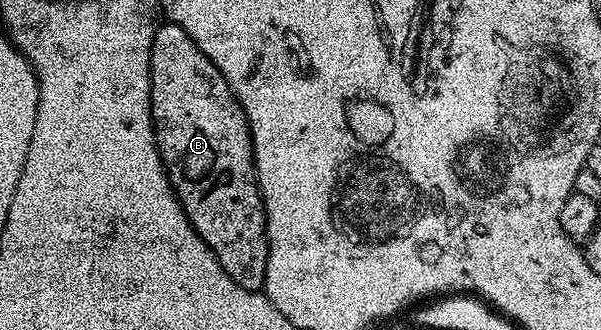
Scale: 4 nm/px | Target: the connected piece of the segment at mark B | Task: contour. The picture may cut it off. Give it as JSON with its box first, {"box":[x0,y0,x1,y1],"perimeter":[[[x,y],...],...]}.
{"box":[150,24,270,291],"perimeter":[[[161,24],[156,30],[154,44],[150,48],[150,80],[152,81],[152,125],[156,127],[156,147],[160,150],[160,161],[164,163],[164,171],[172,181],[176,199],[182,204],[198,236],[202,236],[202,240],[212,249],[218,264],[222,264],[226,276],[230,276],[234,284],[242,284],[242,288],[263,291],[266,264],[270,257],[268,221],[264,215],[264,199],[260,196],[260,186],[256,183],[256,162],[252,158],[252,133],[248,127],[244,109],[240,107],[240,102],[234,96],[230,84],[226,84],[222,72],[218,72],[218,68],[202,52],[202,48],[198,48],[198,44],[194,44],[194,40],[190,40],[190,36],[182,32],[182,28],[171,24]]]}

